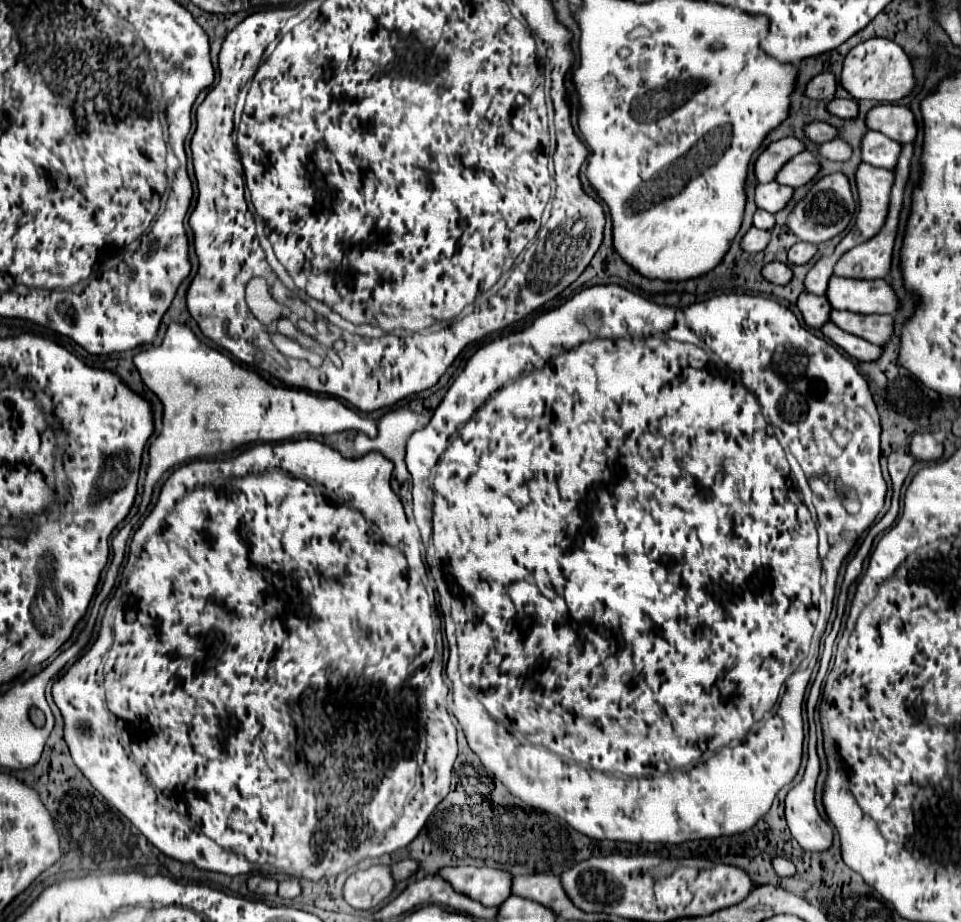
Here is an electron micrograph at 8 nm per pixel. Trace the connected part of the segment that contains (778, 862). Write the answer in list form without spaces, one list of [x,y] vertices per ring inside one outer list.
[[[774,858],[774,870],[778,876],[782,878],[788,878],[788,876],[794,876],[796,874],[796,866],[790,862],[790,860],[784,860],[784,858]]]

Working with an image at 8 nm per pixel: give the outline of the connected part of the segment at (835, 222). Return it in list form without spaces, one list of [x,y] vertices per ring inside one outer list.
[[[830,174],[820,178],[808,192],[808,196],[794,208],[794,212],[788,216],[790,230],[798,236],[798,240],[820,244],[828,242],[840,232],[844,232],[856,214],[856,200],[852,194],[850,180],[844,174]]]

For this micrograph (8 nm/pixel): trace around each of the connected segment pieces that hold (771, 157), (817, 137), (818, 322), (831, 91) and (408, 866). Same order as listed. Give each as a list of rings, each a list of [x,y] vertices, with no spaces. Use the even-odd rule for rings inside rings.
[[[792,136],[772,142],[756,160],[754,172],[756,172],[758,182],[772,182],[776,178],[778,170],[782,170],[782,166],[788,162],[788,158],[794,158],[804,150],[806,150],[804,142],[798,138],[792,138]]]
[[[810,122],[806,128],[804,128],[806,136],[812,140],[812,142],[830,142],[834,138],[838,138],[838,130],[830,124],[824,124],[824,122]]]
[[[804,292],[798,298],[798,308],[804,314],[806,324],[812,328],[822,328],[826,322],[830,322],[832,306],[830,306],[828,298],[824,298],[824,296]]]
[[[824,72],[812,78],[812,82],[806,88],[806,94],[808,98],[814,98],[814,100],[832,100],[836,94],[836,88],[838,88],[836,76],[832,72]]]
[[[402,860],[402,862],[398,862],[398,864],[392,866],[392,874],[394,874],[396,880],[406,880],[416,870],[418,870],[418,862],[414,862],[414,860]]]

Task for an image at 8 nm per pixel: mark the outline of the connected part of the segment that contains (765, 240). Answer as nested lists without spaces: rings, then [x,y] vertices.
[[[750,228],[746,236],[742,238],[742,250],[746,252],[762,252],[770,244],[770,232],[768,230],[758,230]]]

